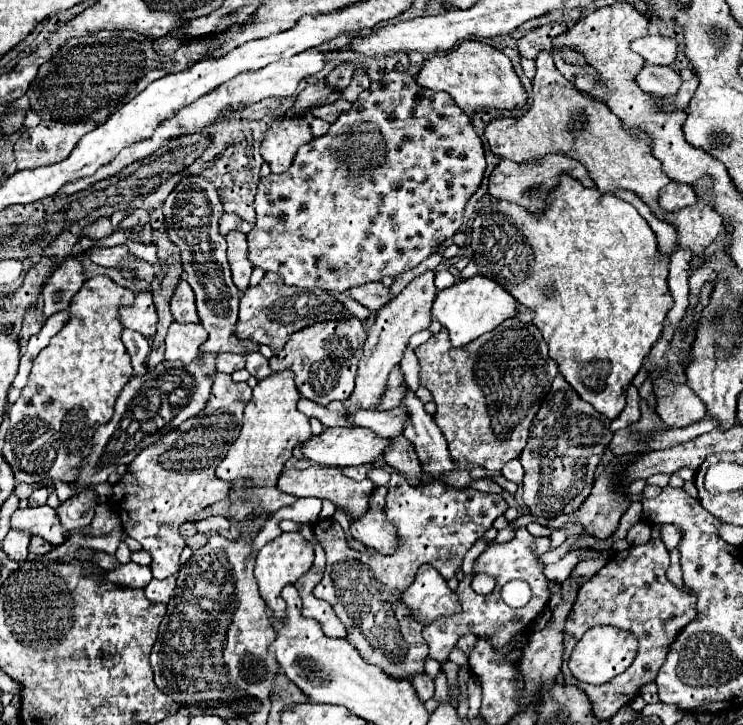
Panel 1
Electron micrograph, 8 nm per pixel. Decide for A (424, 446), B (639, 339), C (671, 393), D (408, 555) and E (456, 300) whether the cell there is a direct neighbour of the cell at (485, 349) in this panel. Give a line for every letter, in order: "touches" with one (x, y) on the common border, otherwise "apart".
A: touches (447, 447)
B: touches (547, 346)
C: apart
D: touches (453, 486)
E: touches (475, 338)

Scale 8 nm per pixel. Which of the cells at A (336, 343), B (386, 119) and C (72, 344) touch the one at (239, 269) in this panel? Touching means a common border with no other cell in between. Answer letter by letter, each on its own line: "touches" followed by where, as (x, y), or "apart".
A: apart
B: touches (247, 251)
C: apart

